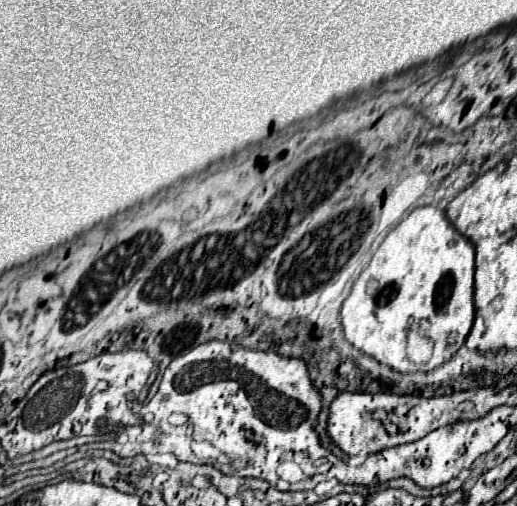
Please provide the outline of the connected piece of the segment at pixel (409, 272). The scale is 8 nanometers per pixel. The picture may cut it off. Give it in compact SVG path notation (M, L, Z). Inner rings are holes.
M439 206L415 208L387 234L343 302L341 322L347 342L397 372L441 366L445 358L451 360L463 346L471 330L475 318L473 274L475 248L449 224L445 210ZM421 320L429 322L429 328L421 328L421 334L431 338L435 348L431 360L417 366L407 358L407 334L411 324L419 324Z

